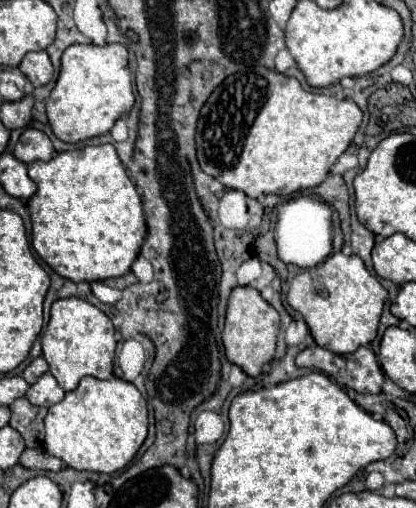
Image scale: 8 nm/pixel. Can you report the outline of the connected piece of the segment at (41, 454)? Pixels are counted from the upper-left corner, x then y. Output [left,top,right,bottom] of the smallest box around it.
[19,449,63,471]

